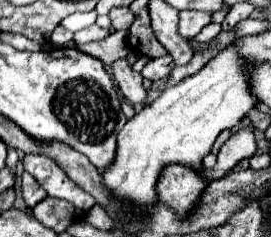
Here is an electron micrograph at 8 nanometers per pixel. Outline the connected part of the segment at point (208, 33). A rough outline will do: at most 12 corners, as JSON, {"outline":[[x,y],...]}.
{"outline":[[209,25],[193,37],[193,41],[207,43],[219,31],[221,25]]}

